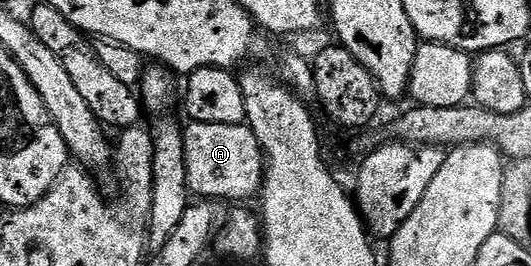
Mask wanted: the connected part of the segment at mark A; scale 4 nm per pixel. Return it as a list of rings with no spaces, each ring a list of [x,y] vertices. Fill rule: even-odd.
[[[190,121],[185,126],[182,138],[184,163],[188,171],[186,185],[195,198],[242,203],[245,197],[259,196],[266,176],[266,154],[262,152],[260,139],[256,139],[249,125]]]

